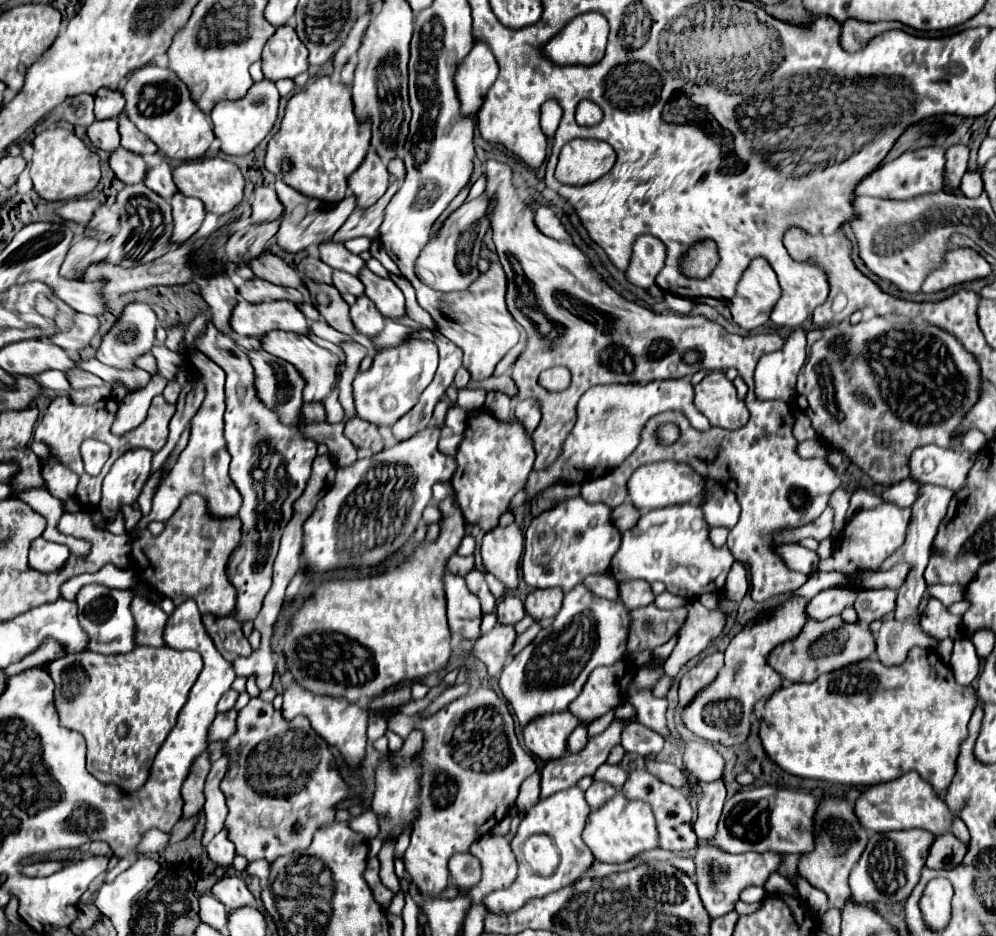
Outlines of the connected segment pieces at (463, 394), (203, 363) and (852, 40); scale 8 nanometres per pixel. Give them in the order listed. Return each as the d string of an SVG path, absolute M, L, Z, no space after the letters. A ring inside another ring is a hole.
M463 389L463 391L459 391L457 405L463 407L465 411L479 409L485 403L485 393L487 393L485 389Z
M189 351L191 355L191 363L193 367L201 373L201 381L205 385L205 401L201 405L201 409L197 411L197 415L191 419L191 439L187 449L181 453L181 459L175 463L171 477L167 479L167 483L161 483L155 497L153 497L153 509L149 515L145 515L139 523L139 529L143 529L149 521L167 521L173 511L179 507L181 499L193 491L205 495L207 505L209 505L209 513L215 517L235 517L239 507L241 507L241 495L237 493L237 489L233 487L233 481L229 479L229 463L231 463L231 455L225 447L224 439L224 421L225 412L225 372L221 367L217 367L207 355L201 355L201 351Z
M845 21L843 25L843 47L845 49L861 49L869 35L873 33L873 27L865 27L863 21Z

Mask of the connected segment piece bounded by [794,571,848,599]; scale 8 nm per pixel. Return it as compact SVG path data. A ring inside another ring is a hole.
M816 572L810 576L807 582L794 592L795 596L803 596L808 599L813 598L819 591L839 586L842 584L847 584L847 577L837 573L832 572Z

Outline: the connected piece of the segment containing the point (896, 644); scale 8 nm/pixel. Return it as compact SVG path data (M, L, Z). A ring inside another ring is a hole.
M885 619L877 637L877 657L885 665L899 665L905 661L911 647L937 649L939 641L929 639L913 619Z

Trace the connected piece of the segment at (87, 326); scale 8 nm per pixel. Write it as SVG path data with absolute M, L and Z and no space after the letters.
M77 313L75 327L71 331L57 333L55 337L51 337L51 341L73 355L73 353L79 353L81 349L85 349L89 345L89 341L95 337L99 327L101 327L101 321L97 317Z

